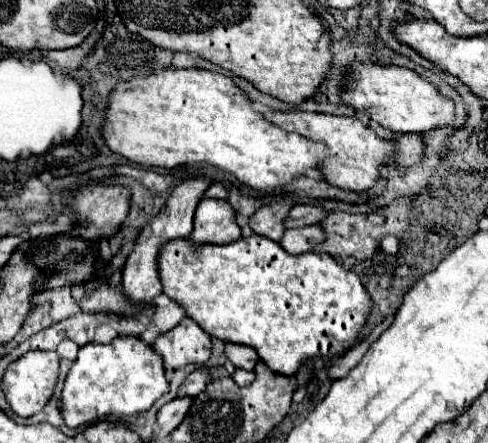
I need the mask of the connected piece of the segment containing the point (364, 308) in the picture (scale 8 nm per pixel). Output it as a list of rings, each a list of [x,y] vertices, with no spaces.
[[[250,235],[248,239],[238,239],[228,245],[192,245],[190,237],[172,239],[160,247],[158,275],[162,291],[174,299],[210,337],[256,349],[260,359],[274,373],[282,375],[294,375],[304,361],[312,361],[318,355],[334,359],[348,351],[372,307],[372,299],[360,277],[342,269],[334,257],[314,251],[290,255],[280,247],[280,243],[262,235]]]

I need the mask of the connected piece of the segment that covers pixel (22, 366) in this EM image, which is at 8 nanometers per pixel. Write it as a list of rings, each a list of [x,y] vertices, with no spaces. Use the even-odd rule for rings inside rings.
[[[32,351],[14,361],[4,373],[2,381],[2,385],[6,387],[6,399],[12,405],[12,409],[20,417],[32,417],[38,411],[42,411],[54,393],[58,373],[60,373],[60,357],[56,351]]]

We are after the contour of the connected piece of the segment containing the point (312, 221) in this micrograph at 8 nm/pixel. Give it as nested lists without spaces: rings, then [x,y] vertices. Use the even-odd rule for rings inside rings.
[[[296,205],[290,215],[286,217],[286,227],[304,227],[304,225],[318,225],[328,217],[328,211],[320,205]]]

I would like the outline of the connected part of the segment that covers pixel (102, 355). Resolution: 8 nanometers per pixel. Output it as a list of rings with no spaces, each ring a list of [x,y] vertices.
[[[114,337],[110,343],[86,343],[80,347],[62,391],[62,417],[68,427],[94,423],[106,415],[126,417],[148,411],[156,399],[168,393],[164,361],[140,337]]]

